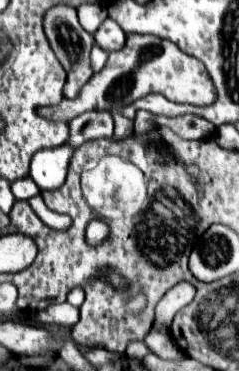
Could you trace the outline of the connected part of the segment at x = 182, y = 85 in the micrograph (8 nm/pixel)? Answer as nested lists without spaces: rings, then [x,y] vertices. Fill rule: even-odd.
[[[127,33],[125,45],[119,51],[109,53],[105,67],[83,85],[75,99],[63,99],[53,107],[41,107],[39,115],[51,121],[69,123],[73,117],[85,111],[117,111],[149,93],[161,93],[169,101],[197,107],[207,107],[217,99],[217,89],[199,59],[187,57],[175,43],[167,39],[159,39],[147,33]]]

